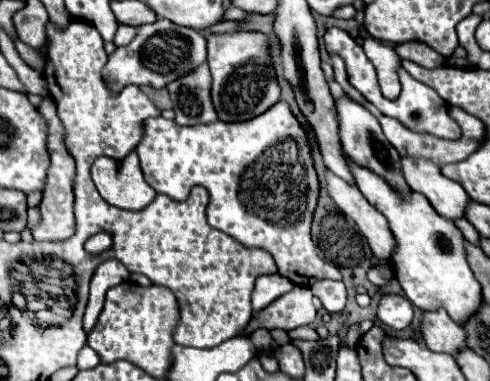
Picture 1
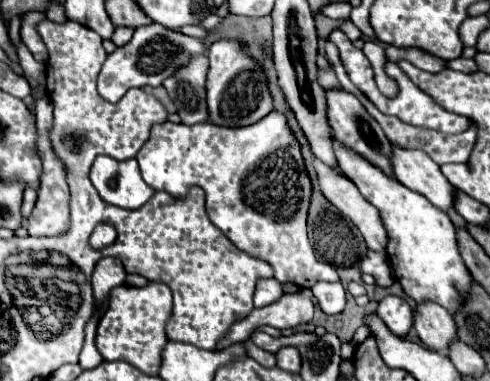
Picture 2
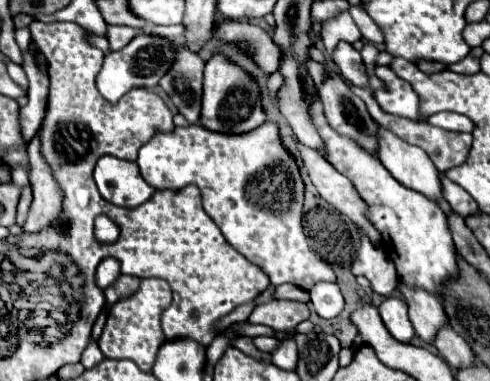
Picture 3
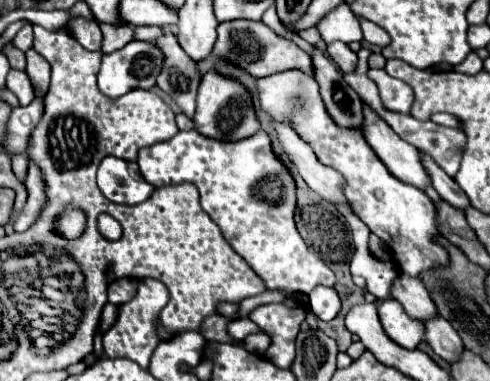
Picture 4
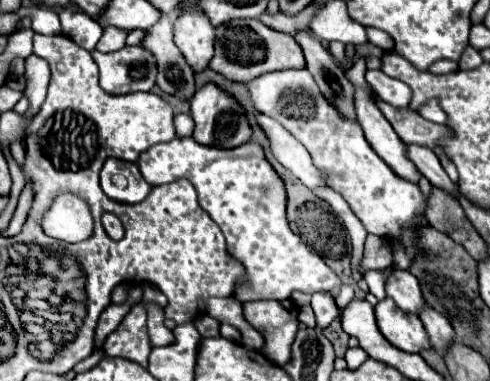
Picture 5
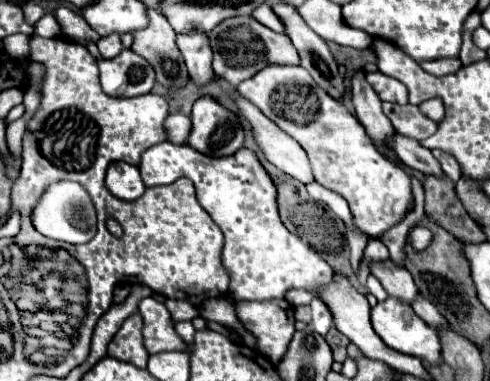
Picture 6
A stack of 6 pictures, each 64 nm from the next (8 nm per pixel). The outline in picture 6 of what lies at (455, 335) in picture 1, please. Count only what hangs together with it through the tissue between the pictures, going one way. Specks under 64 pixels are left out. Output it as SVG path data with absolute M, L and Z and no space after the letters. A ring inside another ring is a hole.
M388 260L384 264L372 264L370 272L382 282L388 296L394 296L406 304L412 304L412 300L416 300L418 288L406 268L396 266L392 260Z

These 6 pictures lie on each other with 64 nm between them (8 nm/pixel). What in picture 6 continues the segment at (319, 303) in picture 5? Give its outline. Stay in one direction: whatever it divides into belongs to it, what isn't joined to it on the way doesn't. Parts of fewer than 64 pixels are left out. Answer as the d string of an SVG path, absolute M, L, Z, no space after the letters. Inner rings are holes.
M318 294L312 298L310 306L312 306L312 330L324 336L332 326L332 314L328 312L328 306L324 304L324 300L320 300Z

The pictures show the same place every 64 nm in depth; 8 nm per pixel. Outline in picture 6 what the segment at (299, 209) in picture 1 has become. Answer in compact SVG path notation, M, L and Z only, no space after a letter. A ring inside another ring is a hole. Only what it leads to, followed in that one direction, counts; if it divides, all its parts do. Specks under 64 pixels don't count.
M160 142L152 148L148 148L142 154L142 160L138 164L142 180L146 186L162 186L172 184L174 180L186 176L194 182L196 194L200 194L200 206L210 214L210 218L218 224L218 228L224 234L224 250L222 260L226 270L230 272L230 294L234 300L274 300L284 298L288 290L302 288L308 292L316 292L324 286L328 286L334 280L334 270L316 254L310 246L304 246L304 242L288 232L280 220L278 214L278 192L272 184L266 168L260 164L256 152L248 148L240 148L232 156L204 156L202 152L196 152L188 144L174 144L174 142Z

